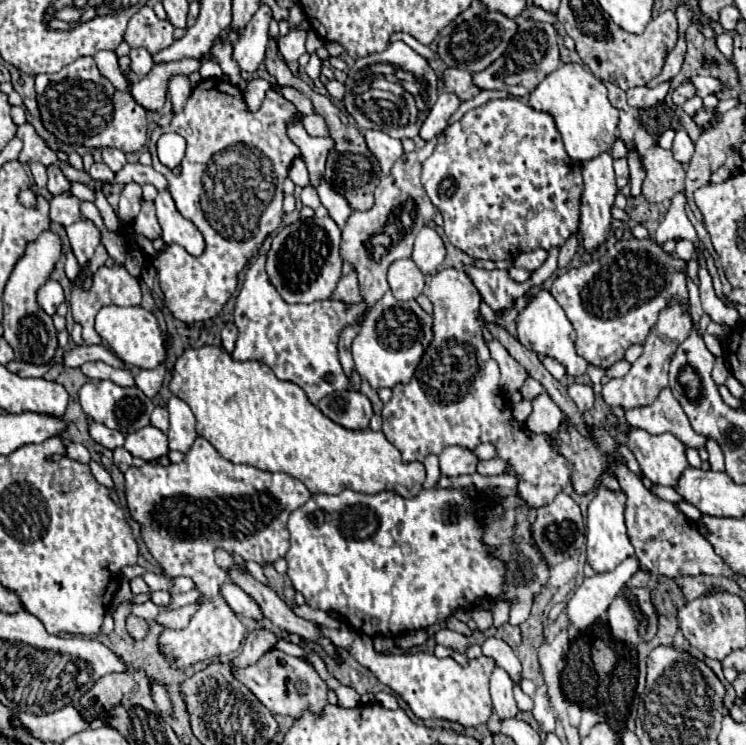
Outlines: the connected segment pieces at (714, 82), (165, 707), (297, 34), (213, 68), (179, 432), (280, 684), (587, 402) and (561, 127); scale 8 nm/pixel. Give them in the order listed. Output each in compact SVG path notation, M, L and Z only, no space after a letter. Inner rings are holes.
M693 76L687 82L691 82L695 86L697 96L701 96L701 98L705 98L707 94L715 94L717 90L725 88L717 78L711 78L711 76Z
M153 684L153 686L151 686L151 696L153 696L153 700L155 700L155 704L159 706L161 712L167 712L167 714L171 712L171 702L169 702L169 698L167 698L165 686Z
M291 24L289 34L279 38L279 52L285 58L285 62L293 62L301 54L305 54L305 40L307 40L307 32L301 30L297 24Z
M205 60L205 62L201 64L199 74L201 74L203 80L207 80L207 78L219 78L219 76L221 76L221 70L219 70L217 64L211 64L209 60Z
M171 398L167 402L167 410L169 410L169 430L167 430L169 450L187 452L197 438L195 416L191 408L179 398Z
M269 650L267 654L263 654L263 658L253 664L253 666L245 666L245 668L237 668L233 670L235 678L239 682L243 682L273 714L281 714L281 716L291 716L291 718L301 718L305 712L313 712L313 714L323 714L323 708L329 704L327 702L327 684L325 680L321 680L321 676L317 674L317 670L313 668L313 664L309 664L305 658L297 658L297 656L289 656L285 652L279 650Z
M571 384L567 388L567 394L575 402L579 414L583 414L583 412L593 408L593 390L589 386L585 386L585 384Z
M565 64L551 72L531 94L529 104L535 110L549 112L555 118L557 130L563 136L563 144L567 154L577 160L585 162L601 152L609 152L615 144L617 136L617 122L619 110L611 106L607 98L607 88L601 80L597 80L585 66L579 64Z

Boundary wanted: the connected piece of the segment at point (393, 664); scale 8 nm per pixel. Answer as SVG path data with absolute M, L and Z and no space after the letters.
M359 634L349 654L369 668L369 672L385 686L389 686L411 710L417 718L441 718L449 722L457 722L463 728L477 728L485 724L493 712L491 696L489 696L489 678L491 670L495 670L495 660L487 656L479 656L467 662L467 666L457 664L453 658L437 658L435 654L415 652L415 654L377 654L371 646L371 638Z

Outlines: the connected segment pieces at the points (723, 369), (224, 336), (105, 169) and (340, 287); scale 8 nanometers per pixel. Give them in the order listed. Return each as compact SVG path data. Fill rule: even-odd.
M717 358L715 362L715 368L713 368L713 380L717 384L725 384L725 378L729 376L729 370L727 370L727 364L723 358Z
M233 322L225 324L225 328L221 332L221 340L223 340L223 348L231 354L233 348L235 348L235 340L237 340L237 328L235 328Z
M93 164L91 168L89 168L89 174L91 174L91 178L95 178L95 180L101 180L101 182L105 182L105 180L111 180L115 174L109 170L109 166L107 164Z
M351 272L347 276L343 276L333 292L335 300L341 300L345 304L355 304L355 302L361 302L361 294L359 294L359 284L357 284L357 274Z

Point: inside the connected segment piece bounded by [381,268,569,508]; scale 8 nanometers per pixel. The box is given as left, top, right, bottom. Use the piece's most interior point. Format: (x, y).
(454, 399)

